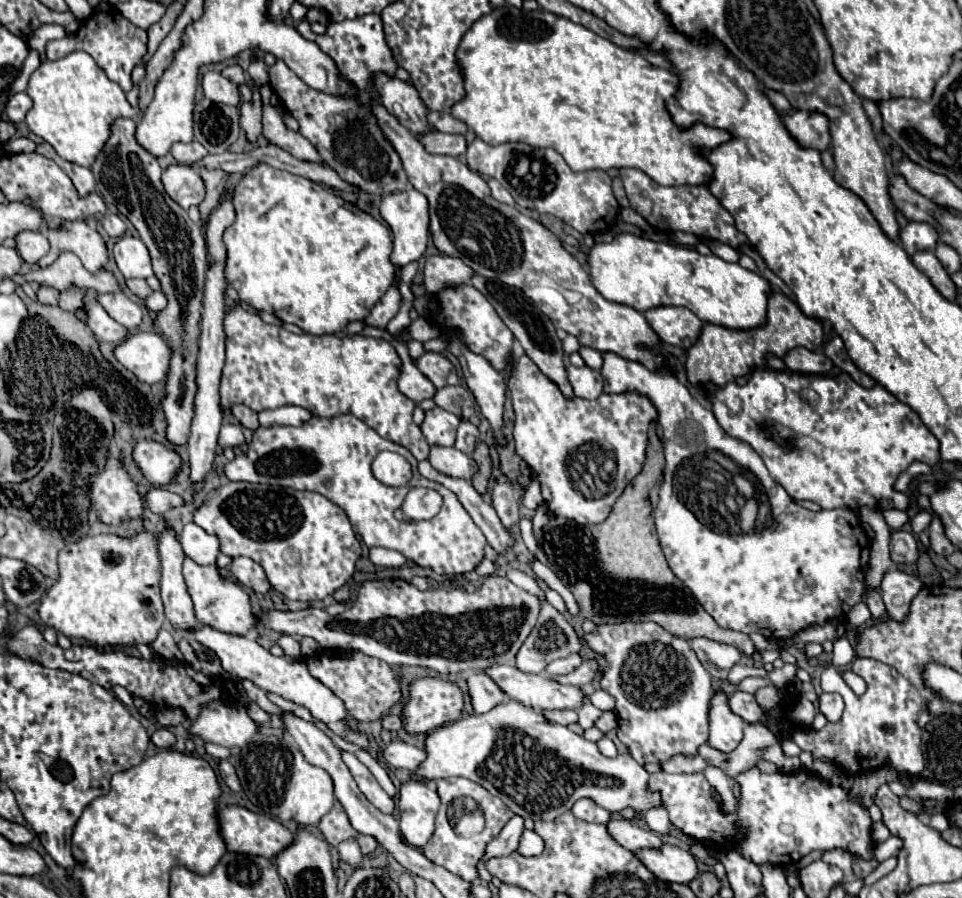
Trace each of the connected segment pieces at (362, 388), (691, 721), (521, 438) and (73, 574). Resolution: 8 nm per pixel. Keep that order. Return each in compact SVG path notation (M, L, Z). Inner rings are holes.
M239 305L225 315L225 335L227 335L227 361L221 379L223 405L243 403L257 413L265 409L277 409L283 405L297 405L305 407L307 411L319 417L353 413L357 419L375 429L381 437L407 447L417 461L429 457L429 443L425 441L421 429L411 419L415 403L397 389L401 359L389 341L365 335L345 335L345 337L295 335L279 325L269 325L261 321L261 317L247 313Z
M619 623L601 625L595 635L585 635L585 643L605 659L605 669L601 673L601 689L615 697L617 701L617 721L619 739L629 747L631 757L637 763L657 763L667 761L675 753L693 755L699 745L707 741L709 733L709 701L713 695L713 679L699 663L689 641L673 637L661 625L655 623Z
M523 355L509 381L507 381L513 409L515 409L515 427L513 427L513 441L515 453L531 467L533 477L541 485L541 495L547 509L555 515L573 519L581 525L595 525L607 519L611 513L611 505L619 499L627 483L639 473L643 467L645 447L647 447L647 427L657 417L655 407L647 397L635 397L635 393L621 393L621 395L599 395L595 401L587 399L571 399L567 401L557 385L539 373L537 365ZM603 411L609 411L605 417Z
M147 531L133 539L95 535L69 543L59 553L59 579L39 605L41 623L101 649L149 645L167 623L159 597L159 569L159 553Z

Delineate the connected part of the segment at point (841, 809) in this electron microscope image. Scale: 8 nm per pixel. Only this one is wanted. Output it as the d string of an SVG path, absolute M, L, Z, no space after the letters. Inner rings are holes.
M757 767L739 773L735 783L739 785L735 813L723 811L721 795L711 789L703 773L657 771L649 775L647 789L661 795L671 823L685 835L715 851L737 849L755 865L769 863L787 867L815 849L843 849L853 855L853 871L857 877L867 877L877 867L871 847L869 813L861 803L851 801L845 789L831 787L827 781L807 771L765 775ZM735 831L743 833L739 841L735 841Z

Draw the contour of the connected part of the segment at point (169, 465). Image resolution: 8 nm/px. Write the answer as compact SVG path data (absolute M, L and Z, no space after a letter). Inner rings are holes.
M141 439L133 447L133 461L153 487L165 487L181 469L181 455L153 439Z

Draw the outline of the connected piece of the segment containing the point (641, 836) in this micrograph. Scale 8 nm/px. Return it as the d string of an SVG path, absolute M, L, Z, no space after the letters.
M613 817L609 821L609 831L611 835L629 851L639 853L641 849L659 849L663 845L663 841L659 839L657 833L653 831L645 831L639 825L633 825L629 821L623 821L619 817Z

